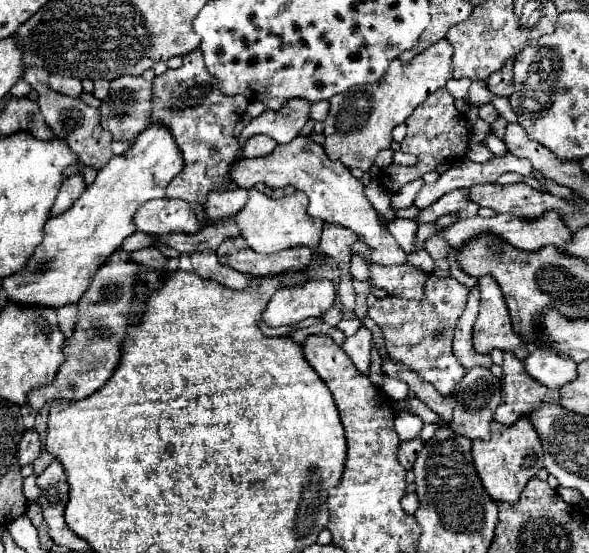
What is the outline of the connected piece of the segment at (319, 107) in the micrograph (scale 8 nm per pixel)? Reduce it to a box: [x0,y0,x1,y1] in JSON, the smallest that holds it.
[310,101,330,121]

